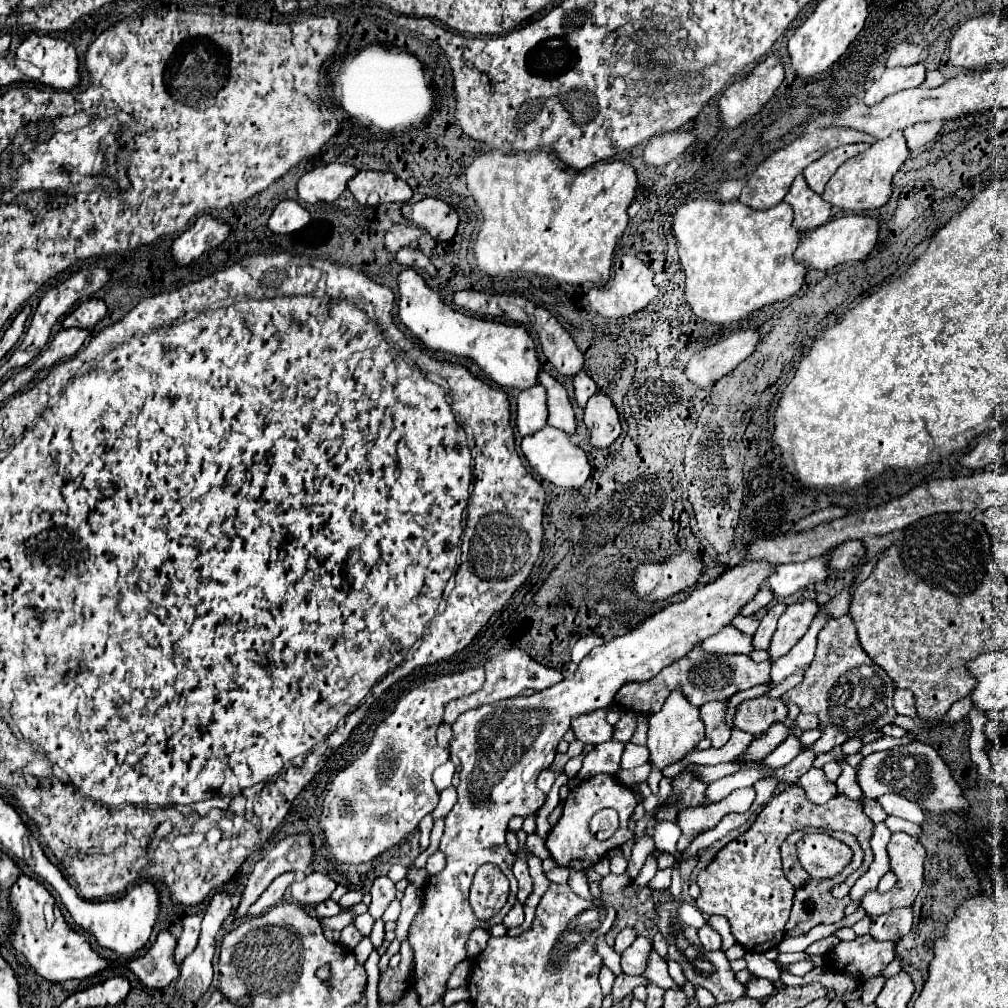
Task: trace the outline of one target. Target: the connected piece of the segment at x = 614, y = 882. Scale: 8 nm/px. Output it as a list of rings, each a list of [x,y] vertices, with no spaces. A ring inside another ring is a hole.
[[[610,873],[610,875],[606,875],[606,877],[602,879],[600,889],[602,889],[604,893],[616,893],[616,891],[624,889],[628,883],[630,883],[630,879],[628,879],[626,873],[624,873],[624,875],[614,875],[614,873]]]

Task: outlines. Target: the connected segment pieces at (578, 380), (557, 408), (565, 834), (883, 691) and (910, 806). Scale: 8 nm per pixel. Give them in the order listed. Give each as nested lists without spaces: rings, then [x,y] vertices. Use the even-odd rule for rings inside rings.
[[[580,371],[574,377],[574,395],[576,395],[578,405],[584,407],[594,393],[596,393],[596,383],[586,375],[586,371]]]
[[[540,373],[540,383],[548,393],[548,425],[572,435],[576,431],[576,415],[568,401],[566,389],[548,373]]]
[[[596,775],[596,777],[590,777],[586,781],[582,781],[578,787],[574,787],[564,803],[564,811],[562,811],[562,817],[560,821],[552,827],[548,839],[546,839],[546,845],[548,845],[548,851],[552,853],[552,859],[560,865],[560,867],[570,867],[570,869],[588,869],[592,865],[596,865],[610,849],[626,843],[630,837],[632,837],[632,831],[628,829],[628,819],[630,815],[634,813],[634,807],[636,803],[640,801],[638,793],[634,793],[632,789],[626,789],[626,787],[620,787],[616,783],[614,777],[610,775]],[[606,807],[612,807],[618,811],[618,819],[620,819],[620,827],[618,831],[614,833],[612,839],[608,841],[598,841],[592,833],[590,833],[590,819],[594,813],[598,813],[600,809],[606,809]]]
[[[850,615],[830,619],[818,633],[816,657],[810,663],[804,681],[782,695],[784,701],[796,703],[802,713],[816,713],[820,717],[820,729],[824,735],[814,745],[810,745],[808,751],[796,755],[788,765],[772,769],[774,777],[788,785],[798,783],[798,779],[812,767],[814,757],[818,753],[834,749],[838,745],[838,739],[844,737],[844,741],[848,741],[852,737],[864,737],[866,733],[878,731],[880,727],[888,725],[896,717],[892,695],[894,685],[890,677],[880,667],[876,667],[876,663],[872,663],[872,659],[860,647],[858,633]]]
[[[884,795],[878,801],[882,803],[882,807],[888,815],[896,815],[896,817],[914,821],[918,825],[924,823],[924,811],[918,807],[918,803],[910,803],[908,799],[898,797],[898,795]]]

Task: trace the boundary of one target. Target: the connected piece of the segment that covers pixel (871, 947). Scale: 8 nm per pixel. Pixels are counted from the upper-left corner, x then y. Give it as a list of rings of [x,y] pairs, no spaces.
[[[870,935],[856,937],[852,941],[838,943],[824,963],[828,969],[836,969],[856,983],[876,977],[896,957],[894,941],[876,941]]]

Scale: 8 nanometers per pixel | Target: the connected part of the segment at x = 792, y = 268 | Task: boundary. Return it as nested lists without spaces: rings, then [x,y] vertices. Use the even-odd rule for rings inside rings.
[[[694,199],[682,205],[674,215],[672,233],[678,241],[678,255],[686,273],[686,303],[690,309],[710,323],[734,323],[764,305],[796,295],[804,283],[806,265],[794,259],[800,237],[792,227],[792,219],[792,207],[784,201],[766,211],[754,211],[740,201],[720,203],[714,199]]]

